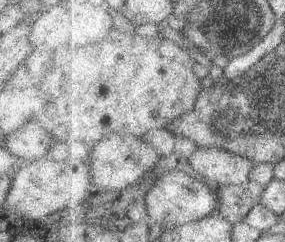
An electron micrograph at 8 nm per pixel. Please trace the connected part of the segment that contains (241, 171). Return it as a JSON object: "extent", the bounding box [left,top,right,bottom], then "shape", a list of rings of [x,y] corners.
{"extent":[188,148,256,187],"shape":[[[197,148],[188,161],[202,177],[216,181],[220,187],[250,182],[252,169],[256,165],[253,159],[222,148]]]}

